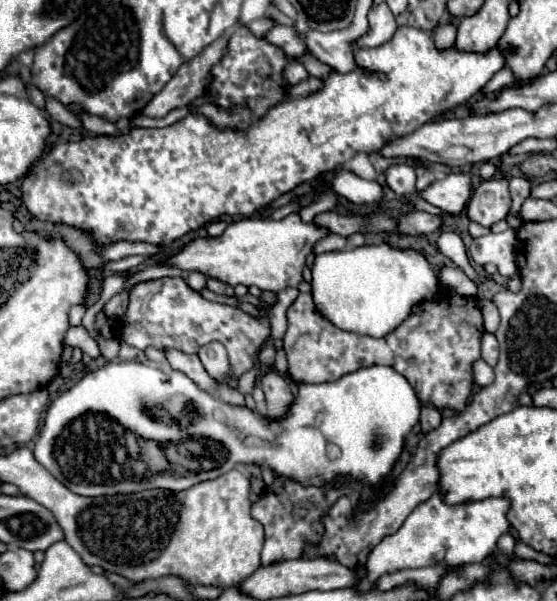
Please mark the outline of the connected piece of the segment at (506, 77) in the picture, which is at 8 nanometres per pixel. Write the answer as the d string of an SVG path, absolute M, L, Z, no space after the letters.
M503 67L503 69L489 81L489 85L483 89L483 93L495 93L495 91L499 91L499 89L503 89L503 87L507 87L507 85L515 85L515 83L517 83L517 77L513 75L513 71Z

